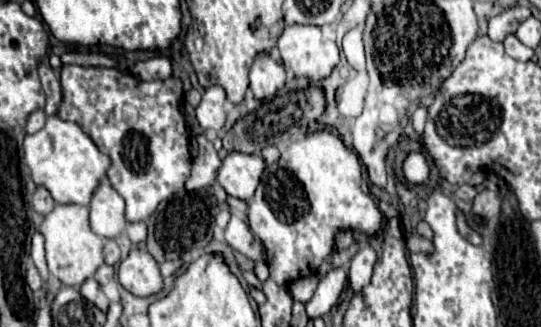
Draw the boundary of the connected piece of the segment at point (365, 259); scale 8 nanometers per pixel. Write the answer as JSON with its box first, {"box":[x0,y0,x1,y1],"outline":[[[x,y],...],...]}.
{"box":[348,244,378,294],"outline":[[[366,244],[362,246],[356,256],[350,260],[350,268],[348,268],[348,286],[352,288],[354,294],[360,292],[360,288],[364,288],[368,284],[368,280],[372,278],[372,268],[378,260],[378,254]]]}

